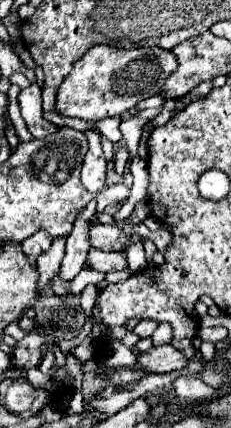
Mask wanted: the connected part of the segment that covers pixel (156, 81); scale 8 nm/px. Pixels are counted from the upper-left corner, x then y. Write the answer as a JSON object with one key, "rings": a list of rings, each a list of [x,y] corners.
{"rings":[[[94,45],[82,59],[74,63],[72,73],[62,81],[56,97],[56,107],[66,117],[80,117],[88,121],[100,121],[116,117],[126,109],[132,109],[140,101],[160,93],[164,81],[178,69],[178,59],[170,49],[162,47],[138,47],[120,49],[110,45]]]}

